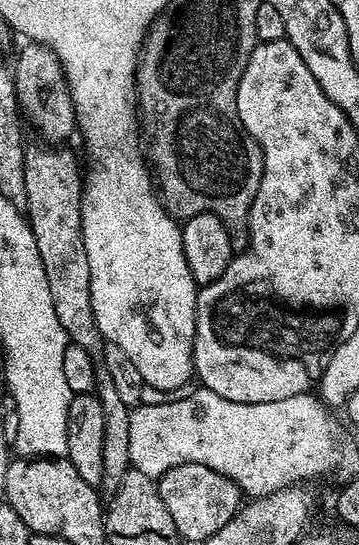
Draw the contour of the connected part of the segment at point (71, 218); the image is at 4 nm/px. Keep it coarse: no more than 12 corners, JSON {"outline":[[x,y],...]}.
{"outline":[[26,143],[23,210],[55,315],[100,357],[83,246],[83,168]]}

